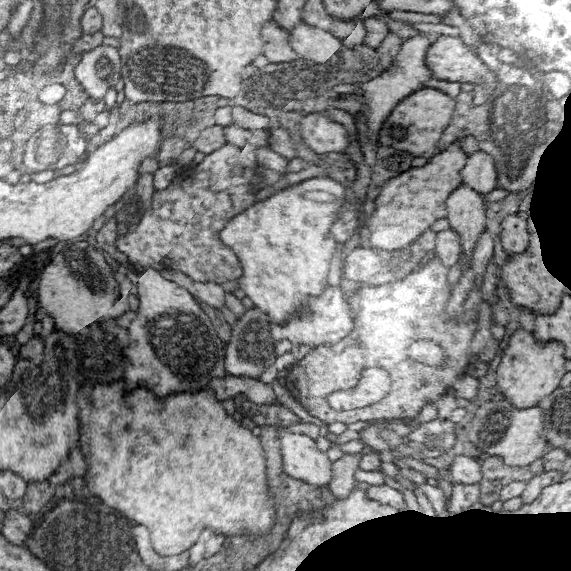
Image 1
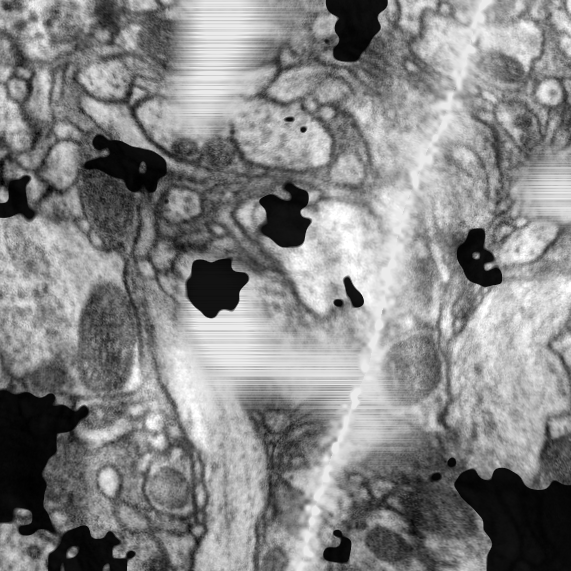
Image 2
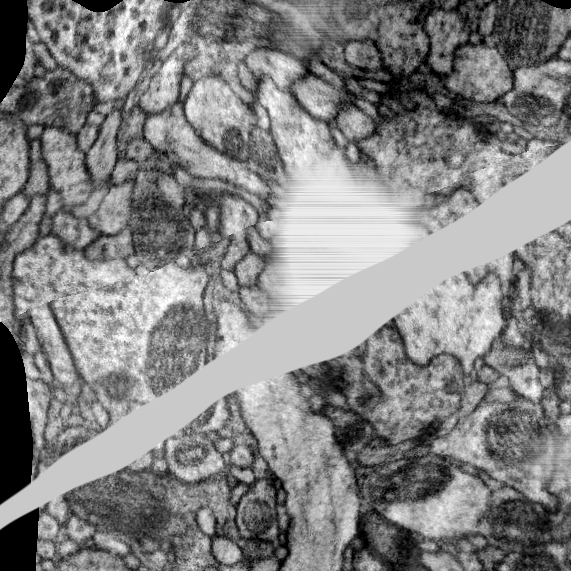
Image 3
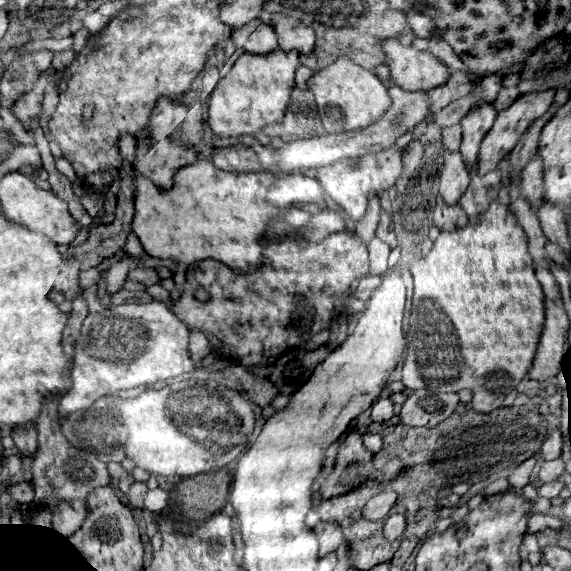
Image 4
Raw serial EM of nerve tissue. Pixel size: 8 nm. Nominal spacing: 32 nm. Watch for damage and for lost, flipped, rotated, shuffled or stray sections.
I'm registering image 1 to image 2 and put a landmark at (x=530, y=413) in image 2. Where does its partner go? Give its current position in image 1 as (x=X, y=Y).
(x=149, y=509)

